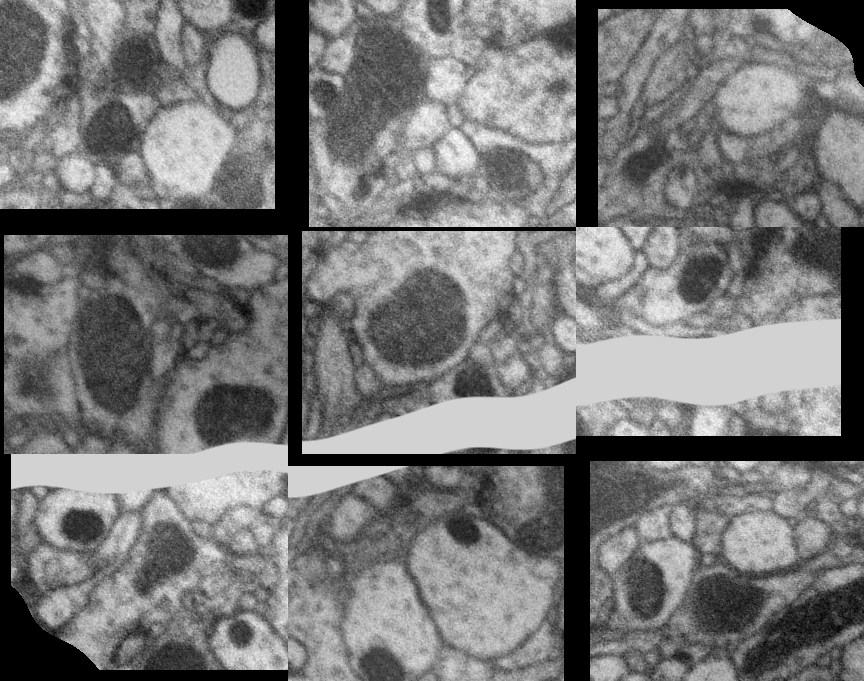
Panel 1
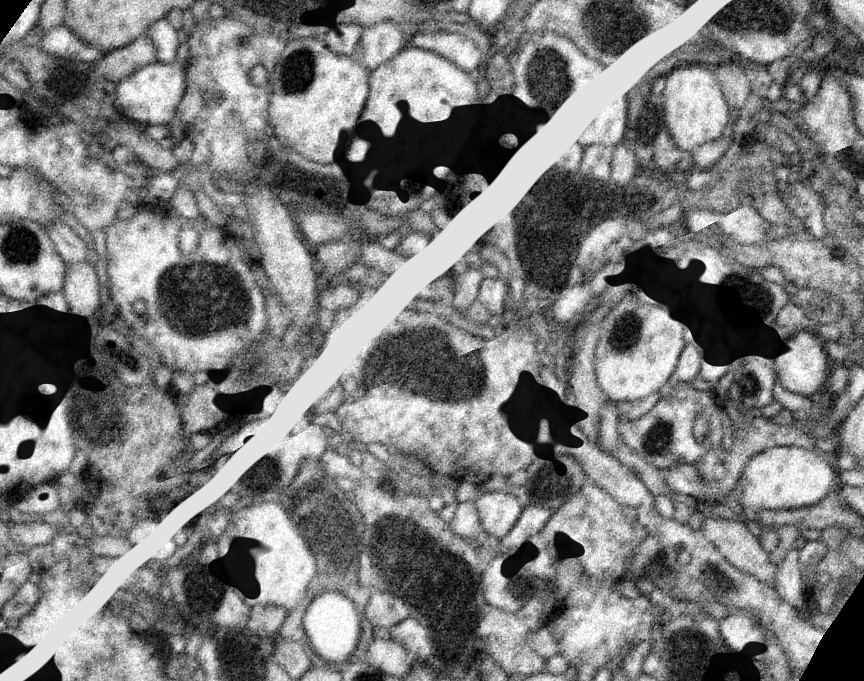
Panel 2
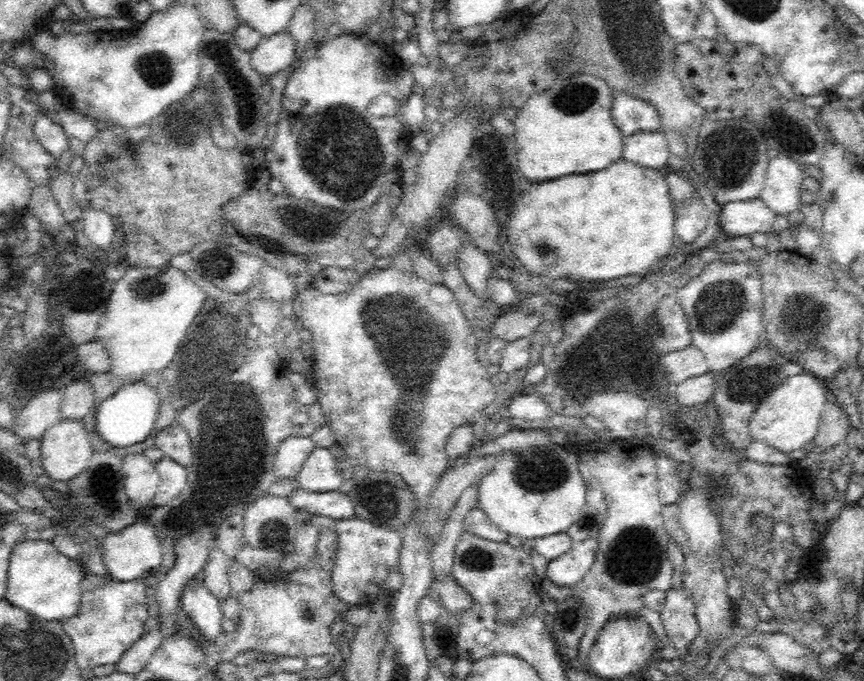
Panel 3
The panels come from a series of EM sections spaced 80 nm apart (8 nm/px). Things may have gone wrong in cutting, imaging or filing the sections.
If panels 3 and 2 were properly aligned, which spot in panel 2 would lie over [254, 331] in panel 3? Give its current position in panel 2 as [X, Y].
[340, 482]

